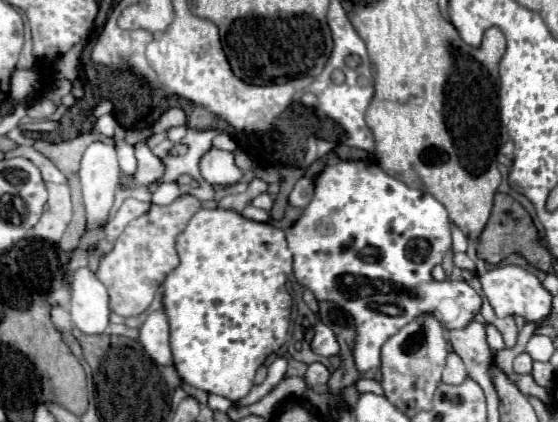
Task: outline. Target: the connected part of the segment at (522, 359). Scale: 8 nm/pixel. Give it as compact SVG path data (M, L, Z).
M521 353L515 357L513 361L513 371L523 375L523 373L531 373L531 367L533 367L533 359L527 355L527 353Z

